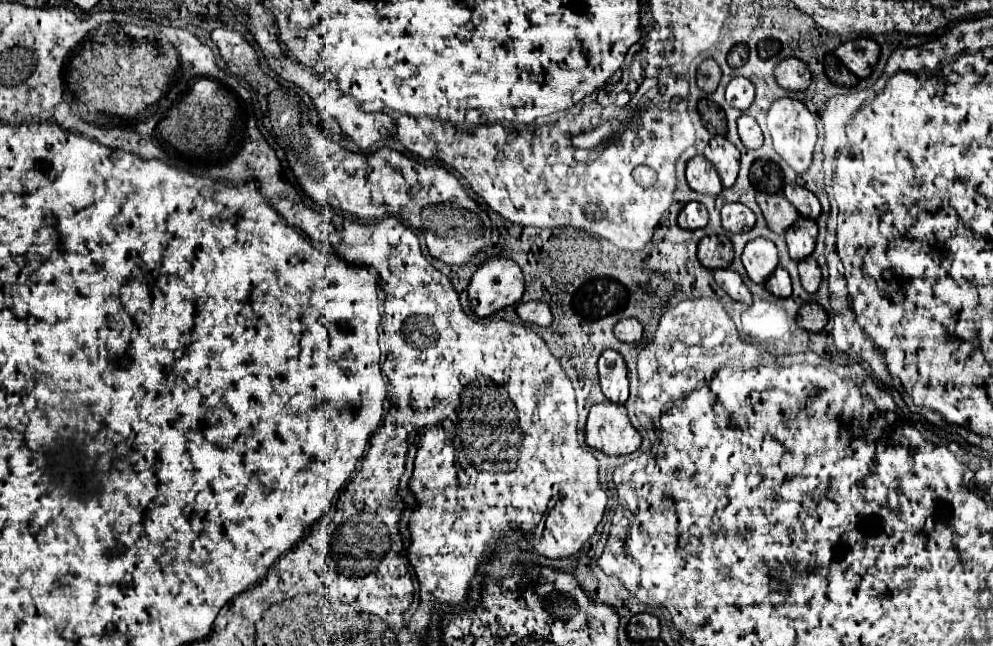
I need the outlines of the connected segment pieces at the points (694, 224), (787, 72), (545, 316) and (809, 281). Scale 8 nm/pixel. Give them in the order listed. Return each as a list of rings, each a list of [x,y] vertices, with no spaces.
[[[689,202],[679,214],[679,226],[685,230],[697,230],[707,224],[707,210],[701,202]]]
[[[785,58],[775,68],[775,78],[781,88],[807,90],[811,84],[811,72],[799,58]]]
[[[521,302],[517,304],[517,314],[523,322],[527,324],[535,324],[535,326],[551,326],[553,322],[553,314],[551,308],[547,306],[547,302]]]
[[[807,256],[807,258],[803,258],[803,262],[799,262],[799,276],[801,276],[801,284],[807,292],[817,292],[817,288],[821,284],[821,268],[813,256]]]

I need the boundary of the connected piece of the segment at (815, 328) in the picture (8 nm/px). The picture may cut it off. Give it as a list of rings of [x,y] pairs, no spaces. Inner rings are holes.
[[[807,302],[799,308],[799,326],[809,332],[821,332],[827,324],[827,312],[817,302]]]

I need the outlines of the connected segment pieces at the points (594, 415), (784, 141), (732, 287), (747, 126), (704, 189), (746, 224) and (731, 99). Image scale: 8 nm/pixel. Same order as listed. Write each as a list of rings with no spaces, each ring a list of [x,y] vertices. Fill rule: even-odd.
[[[603,402],[589,410],[585,444],[601,450],[607,456],[623,456],[641,446],[641,434],[631,426],[625,406]]]
[[[777,98],[767,114],[767,126],[773,138],[775,152],[797,172],[805,172],[811,166],[813,158],[813,148],[817,142],[817,126],[815,126],[815,116],[807,110],[807,106],[801,100],[793,98]]]
[[[727,268],[727,270],[713,270],[713,276],[715,276],[715,282],[737,302],[743,302],[743,304],[751,304],[751,292],[749,288],[745,286],[745,282],[741,280],[739,274],[735,274],[733,268]]]
[[[751,116],[737,118],[737,128],[739,128],[739,138],[745,148],[759,148],[763,144],[763,134],[755,118]]]
[[[695,156],[687,162],[687,182],[695,192],[717,196],[723,190],[717,170],[705,156]]]
[[[723,204],[721,208],[721,222],[723,222],[723,228],[727,232],[733,232],[733,234],[741,234],[741,232],[749,232],[755,224],[755,214],[743,206],[743,204]]]
[[[733,78],[727,86],[727,102],[737,110],[747,110],[753,102],[755,88],[747,78]]]

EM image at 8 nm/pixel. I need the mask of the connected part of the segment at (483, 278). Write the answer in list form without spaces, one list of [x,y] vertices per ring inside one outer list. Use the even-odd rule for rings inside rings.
[[[505,256],[487,258],[473,274],[469,284],[469,302],[477,316],[491,316],[523,296],[521,268]]]

